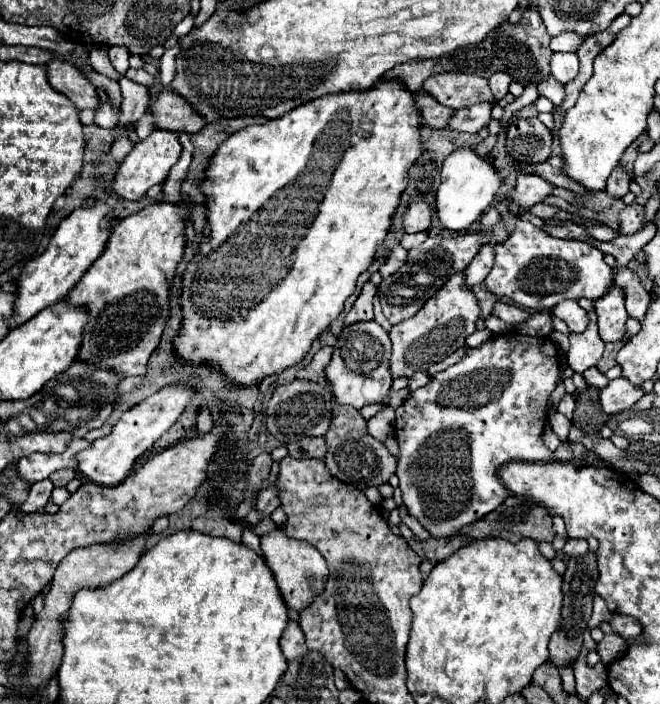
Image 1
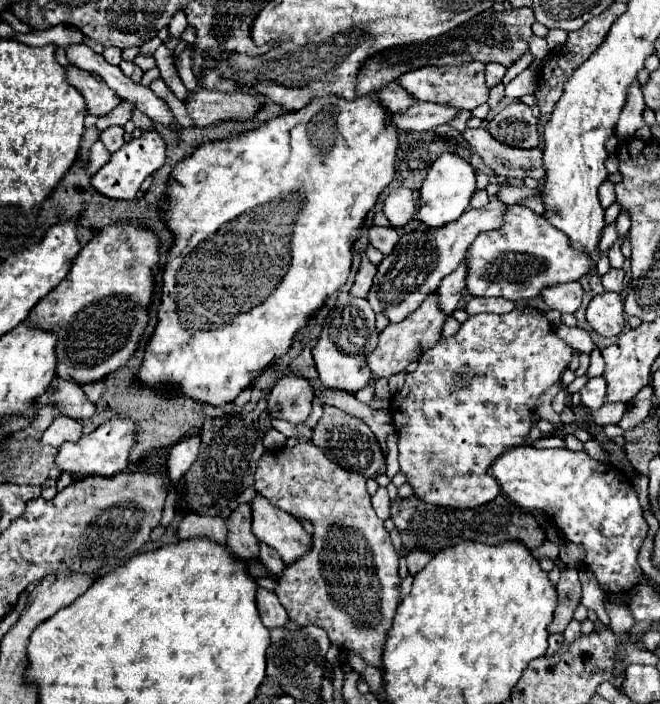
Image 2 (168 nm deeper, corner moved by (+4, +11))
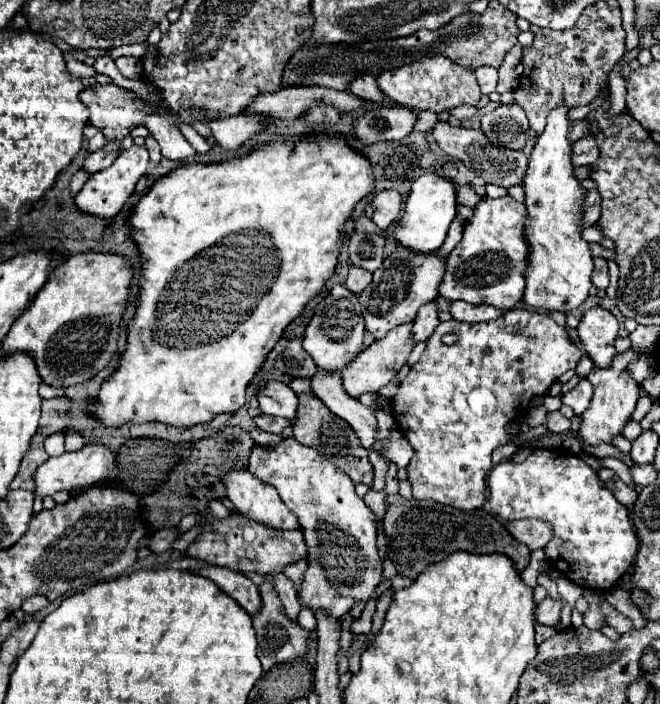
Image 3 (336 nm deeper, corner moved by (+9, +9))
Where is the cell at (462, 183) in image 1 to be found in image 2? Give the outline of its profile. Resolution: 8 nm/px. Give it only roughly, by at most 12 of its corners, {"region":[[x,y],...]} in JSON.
{"region":[[455,152],[431,166],[417,218],[457,220],[477,190],[475,168]]}

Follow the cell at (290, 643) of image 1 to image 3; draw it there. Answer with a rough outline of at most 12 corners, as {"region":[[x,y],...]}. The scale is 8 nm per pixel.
{"region":[[230,568],[190,570],[210,578],[246,612],[260,608],[256,584]]}

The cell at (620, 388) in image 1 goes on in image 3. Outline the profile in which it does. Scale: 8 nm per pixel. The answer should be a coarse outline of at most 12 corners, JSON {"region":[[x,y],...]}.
{"region":[[580,380],[562,396],[562,404],[580,416],[590,406],[592,384]]}

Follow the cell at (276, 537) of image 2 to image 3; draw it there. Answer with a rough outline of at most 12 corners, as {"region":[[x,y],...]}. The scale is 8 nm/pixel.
{"region":[[248,470],[222,476],[226,498],[246,518],[296,530],[276,488]]}

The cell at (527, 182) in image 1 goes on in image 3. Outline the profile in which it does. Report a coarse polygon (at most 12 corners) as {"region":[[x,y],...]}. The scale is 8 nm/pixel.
{"region":[[398,248],[358,300],[374,340],[438,296],[446,258]]}

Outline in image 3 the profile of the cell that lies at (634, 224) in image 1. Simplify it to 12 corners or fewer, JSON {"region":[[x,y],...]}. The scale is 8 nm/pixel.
{"region":[[594,258],[590,282],[600,290],[608,286],[604,258]]}

